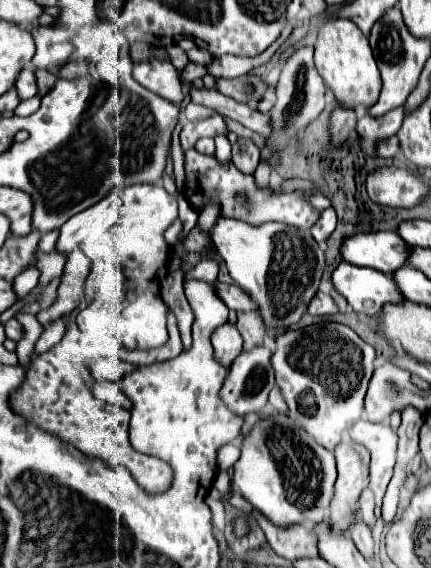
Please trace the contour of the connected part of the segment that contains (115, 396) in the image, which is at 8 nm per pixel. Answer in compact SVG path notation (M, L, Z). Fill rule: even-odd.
M91 381L91 383L89 383L89 389L91 389L91 393L93 393L97 399L111 401L113 405L131 409L129 399L125 399L125 393L117 387L117 383L109 383L109 381Z

